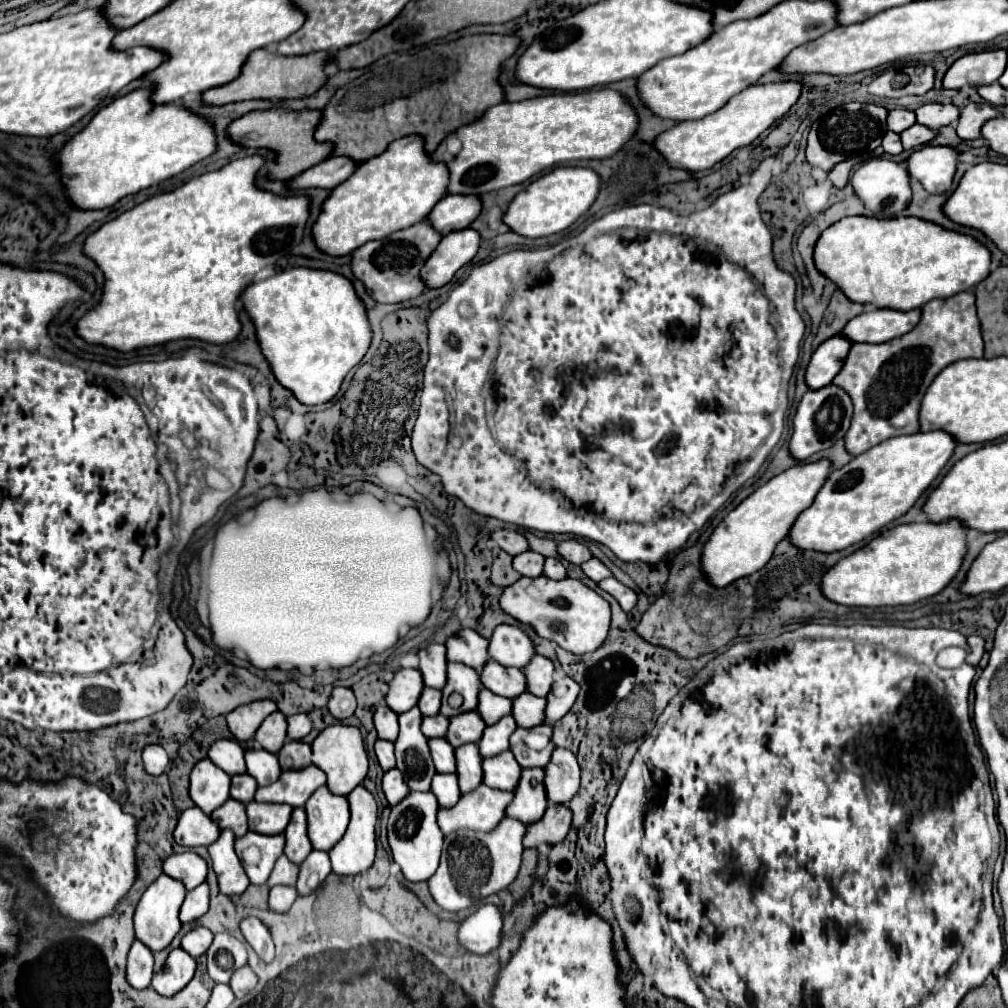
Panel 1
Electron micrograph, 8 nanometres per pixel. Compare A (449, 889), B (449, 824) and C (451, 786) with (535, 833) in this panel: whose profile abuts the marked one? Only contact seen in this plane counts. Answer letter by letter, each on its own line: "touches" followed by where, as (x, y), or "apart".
A: touches (524, 837)
B: apart
C: apart

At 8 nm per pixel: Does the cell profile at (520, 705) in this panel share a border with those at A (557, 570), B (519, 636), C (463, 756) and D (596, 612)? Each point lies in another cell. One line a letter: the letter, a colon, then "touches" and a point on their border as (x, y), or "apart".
A: apart
B: apart
C: apart
D: apart

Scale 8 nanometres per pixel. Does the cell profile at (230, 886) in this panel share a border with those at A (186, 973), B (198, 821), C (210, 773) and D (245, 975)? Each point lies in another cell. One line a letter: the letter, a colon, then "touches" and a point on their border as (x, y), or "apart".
A: apart
B: touches (215, 840)
C: apart
D: apart

